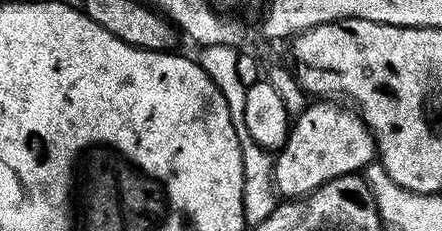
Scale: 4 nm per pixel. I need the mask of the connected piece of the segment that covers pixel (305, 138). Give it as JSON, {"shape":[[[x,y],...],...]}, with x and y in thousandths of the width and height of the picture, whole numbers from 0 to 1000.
{"shape":[[[708,437],[661,519],[645,619],[618,693],[618,797],[629,848],[676,861],[758,766],[824,745],[846,701],[848,623],[835,545],[805,476],[769,455],[781,459],[762,437]]]}

